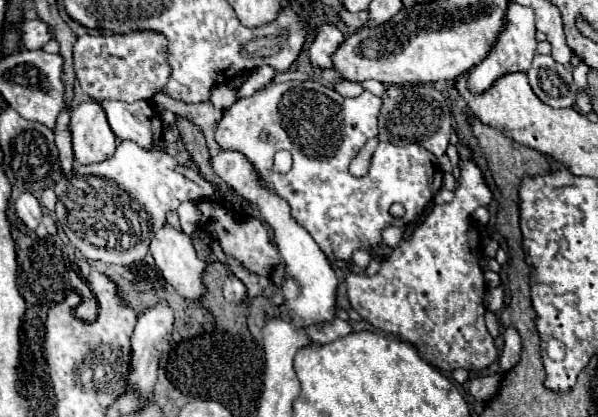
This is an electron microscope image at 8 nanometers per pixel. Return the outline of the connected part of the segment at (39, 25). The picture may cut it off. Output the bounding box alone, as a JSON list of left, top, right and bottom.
[20,19,52,49]

